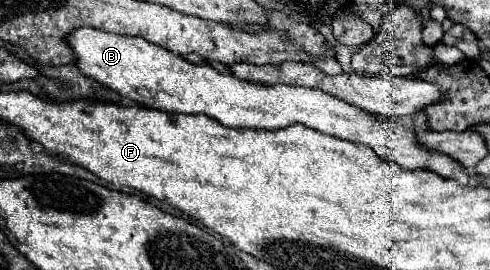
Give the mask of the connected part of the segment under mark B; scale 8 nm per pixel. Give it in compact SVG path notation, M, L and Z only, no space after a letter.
M79 27L67 35L67 47L73 51L73 63L77 69L113 89L121 97L133 99L139 105L155 107L173 113L193 113L215 117L221 125L237 129L283 129L295 123L303 123L325 135L333 135L345 141L363 143L371 147L379 157L401 165L403 169L427 169L439 173L441 177L455 179L459 183L469 183L469 173L443 157L441 153L429 153L415 141L415 131L405 129L395 121L377 121L375 115L363 113L353 105L333 99L329 93L307 89L307 87L287 87L287 85L257 85L249 81L239 81L235 75L221 75L209 65L193 65L181 55L175 55L155 43L141 37L113 35L91 27Z

